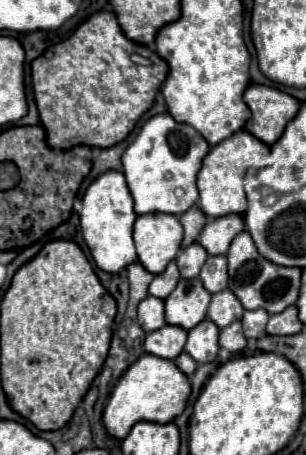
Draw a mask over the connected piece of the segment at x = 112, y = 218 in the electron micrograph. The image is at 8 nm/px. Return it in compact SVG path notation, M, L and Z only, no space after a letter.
M110 170L96 178L86 194L82 198L82 214L80 214L80 224L82 224L82 236L86 246L90 248L90 254L96 262L96 266L108 274L118 274L132 262L138 262L136 258L136 248L132 240L132 226L136 220L134 212L134 202L130 196L130 190L124 182L124 174Z

